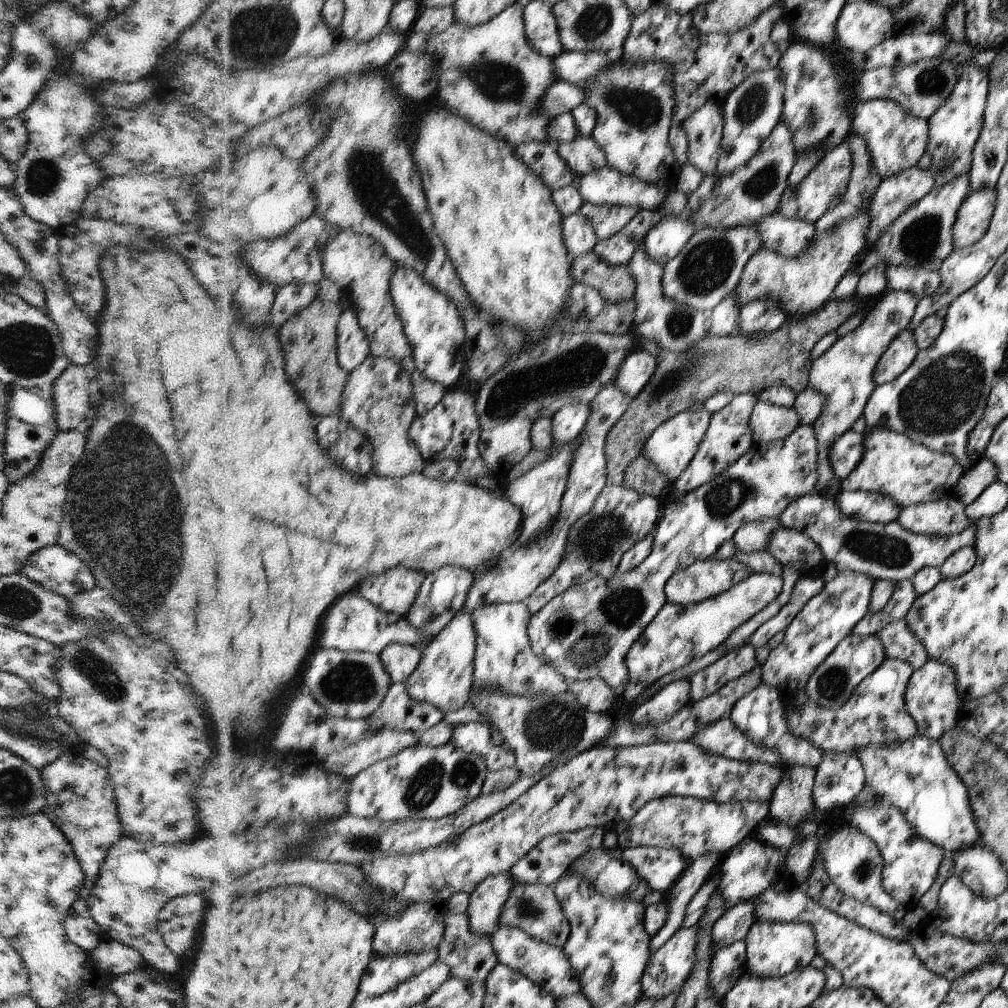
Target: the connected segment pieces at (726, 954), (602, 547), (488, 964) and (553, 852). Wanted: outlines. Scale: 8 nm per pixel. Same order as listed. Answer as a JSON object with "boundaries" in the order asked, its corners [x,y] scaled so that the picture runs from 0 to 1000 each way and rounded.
{"boundaries":[[[[739,933],[710,942],[705,950],[704,973],[710,994],[716,995],[726,978],[741,965],[741,938]]],[[[602,480],[591,497],[590,504],[575,514],[566,524],[563,552],[555,564],[543,576],[532,583],[522,595],[527,611],[535,608],[549,593],[569,580],[587,575],[587,572],[605,573],[613,567],[618,550],[633,540],[651,522],[655,512],[655,500],[650,492],[637,492],[627,484]]],[[[443,906],[442,911],[440,911],[440,917],[443,919],[443,926],[439,937],[436,940],[436,951],[447,958],[448,968],[452,968],[452,970],[472,974],[480,973],[489,959],[495,955],[492,946],[490,946],[488,935],[486,935],[487,927],[476,929],[476,927],[468,925],[466,919],[464,919],[464,906]]],[[[583,819],[583,821],[573,824],[556,825],[554,827],[548,827],[548,829],[540,830],[518,854],[506,863],[506,866],[510,867],[510,871],[514,871],[514,876],[550,879],[550,877],[563,866],[566,858],[581,847],[583,843],[598,839],[599,828],[599,821]]]]}

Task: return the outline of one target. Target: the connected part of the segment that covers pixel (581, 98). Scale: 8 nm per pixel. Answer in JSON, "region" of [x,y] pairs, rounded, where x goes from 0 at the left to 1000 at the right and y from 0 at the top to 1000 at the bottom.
{"region":[[[552,79],[536,101],[536,113],[548,118],[554,113],[566,111],[568,107],[580,101],[582,91],[579,84]]]}

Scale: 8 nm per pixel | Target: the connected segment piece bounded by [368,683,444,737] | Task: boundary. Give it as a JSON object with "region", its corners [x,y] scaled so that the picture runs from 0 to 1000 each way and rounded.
{"region":[[[390,678],[381,698],[365,713],[371,726],[413,724],[417,731],[438,715],[440,708],[431,698],[409,692],[404,679]]]}

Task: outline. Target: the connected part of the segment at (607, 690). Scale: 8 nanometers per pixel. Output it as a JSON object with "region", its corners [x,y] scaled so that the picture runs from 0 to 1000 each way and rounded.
{"region":[[[588,673],[578,676],[569,676],[563,683],[565,687],[571,689],[572,695],[581,703],[591,707],[605,707],[607,698],[609,698],[610,686],[599,674]]]}

